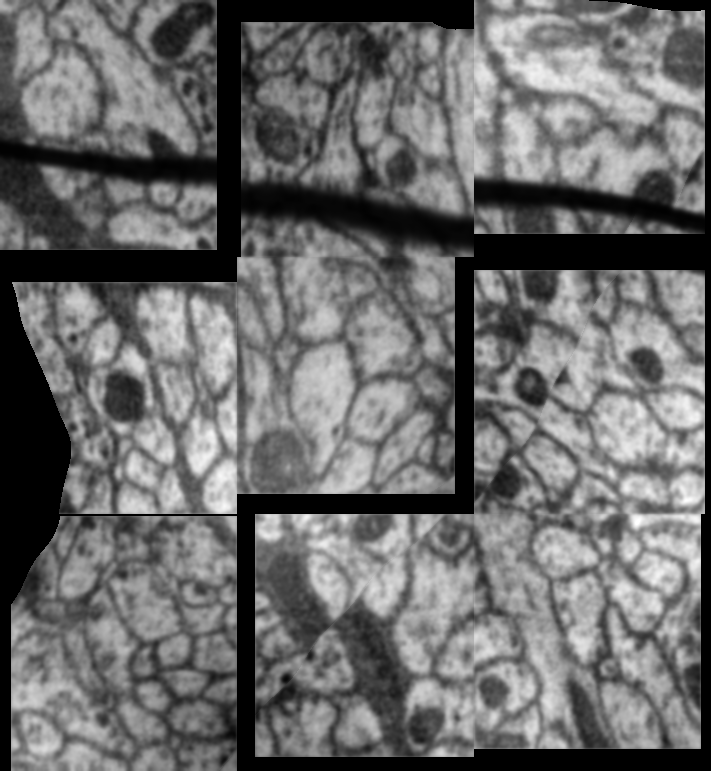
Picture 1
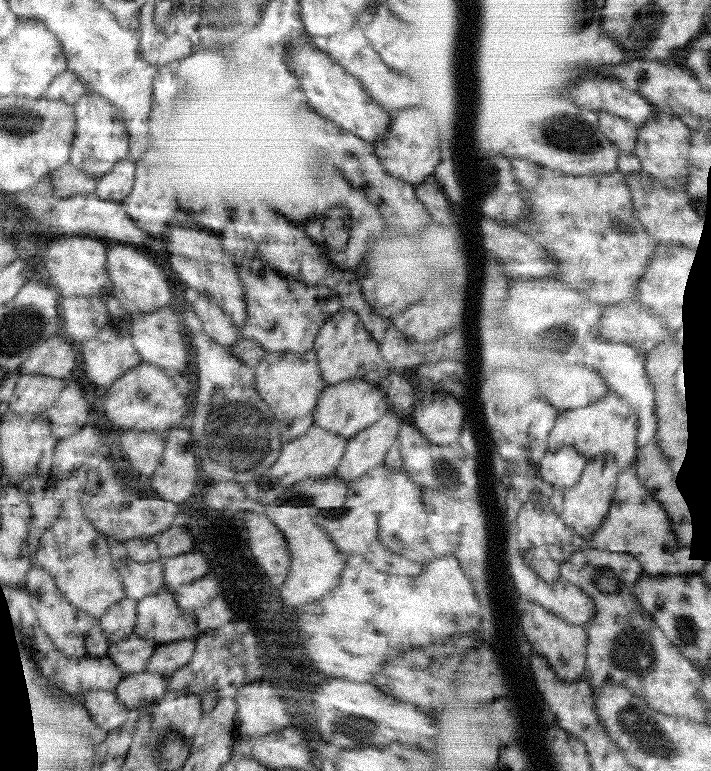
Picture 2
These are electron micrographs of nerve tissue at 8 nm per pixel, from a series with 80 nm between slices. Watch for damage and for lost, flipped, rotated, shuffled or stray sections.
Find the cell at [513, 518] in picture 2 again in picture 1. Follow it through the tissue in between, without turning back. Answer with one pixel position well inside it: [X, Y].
[629, 548]

